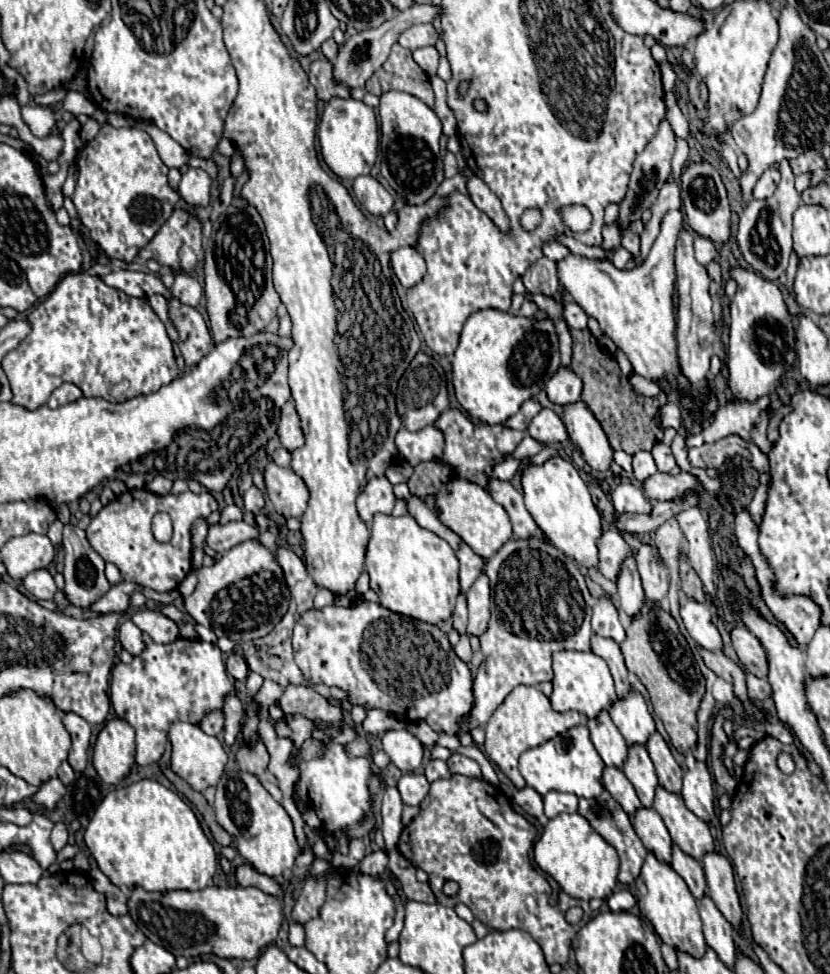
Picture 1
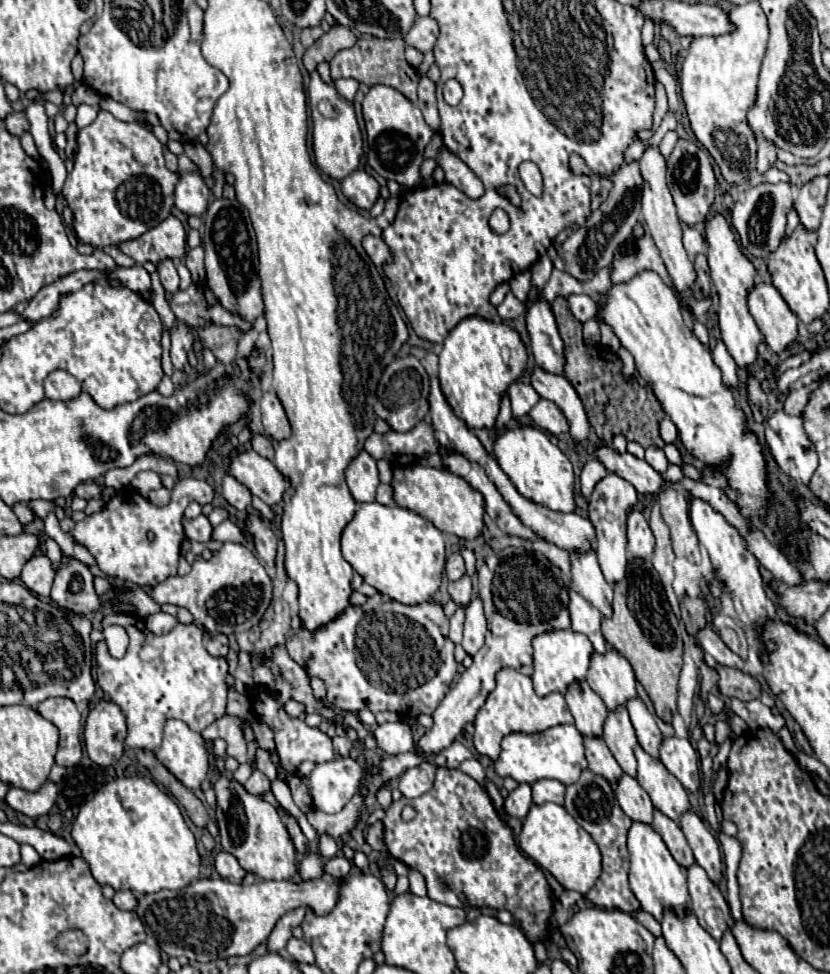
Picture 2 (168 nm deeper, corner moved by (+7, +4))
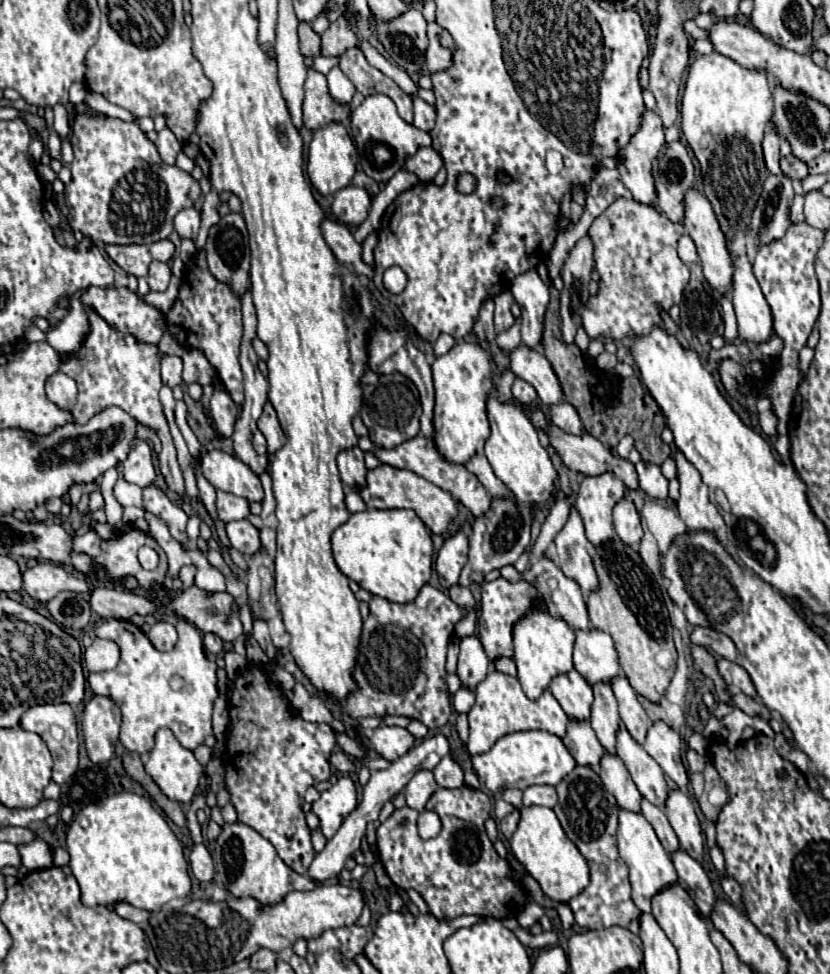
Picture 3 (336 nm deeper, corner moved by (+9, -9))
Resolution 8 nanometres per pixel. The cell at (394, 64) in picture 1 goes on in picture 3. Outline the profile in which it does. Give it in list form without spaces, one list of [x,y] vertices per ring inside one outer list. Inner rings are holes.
[[[358,46],[346,50],[340,56],[340,64],[338,66],[350,78],[350,82],[356,86],[358,92],[362,92],[364,96],[386,94],[388,98],[394,100],[402,120],[412,124],[412,98],[408,94],[404,94],[394,80],[384,76],[378,68],[370,66]]]

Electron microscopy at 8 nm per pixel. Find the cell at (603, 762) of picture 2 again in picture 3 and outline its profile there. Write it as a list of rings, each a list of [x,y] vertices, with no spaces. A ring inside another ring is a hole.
[[[568,718],[568,728],[566,728],[566,736],[562,738],[562,742],[574,756],[576,764],[580,764],[580,766],[596,768],[598,758],[602,758],[602,754],[604,754],[604,748],[598,742],[588,720]]]

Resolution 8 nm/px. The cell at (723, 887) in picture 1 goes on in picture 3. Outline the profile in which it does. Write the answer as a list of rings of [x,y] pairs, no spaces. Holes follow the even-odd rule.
[[[672,788],[668,792],[666,804],[664,804],[664,814],[668,816],[680,846],[696,860],[702,860],[702,852],[704,852],[704,836],[700,830],[700,822],[698,816],[694,812],[694,806],[690,802],[690,798],[680,790],[680,788]]]

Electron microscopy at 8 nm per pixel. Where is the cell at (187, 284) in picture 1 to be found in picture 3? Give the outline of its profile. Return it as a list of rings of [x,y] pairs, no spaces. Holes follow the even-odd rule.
[[[154,260],[154,262],[150,264],[148,284],[150,284],[150,288],[152,288],[154,292],[164,292],[164,290],[168,288],[168,284],[170,284],[170,276],[172,276],[172,272],[170,272],[168,264]]]

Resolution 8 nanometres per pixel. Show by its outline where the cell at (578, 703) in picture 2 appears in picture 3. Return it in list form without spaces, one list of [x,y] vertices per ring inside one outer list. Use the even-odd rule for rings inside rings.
[[[570,670],[566,674],[554,676],[548,688],[570,718],[576,720],[590,718],[592,686],[586,682],[586,678],[580,672]]]

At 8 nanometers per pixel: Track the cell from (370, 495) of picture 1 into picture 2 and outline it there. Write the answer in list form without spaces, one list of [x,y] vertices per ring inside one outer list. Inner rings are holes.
[[[362,451],[360,457],[356,457],[346,469],[346,483],[356,503],[376,501],[376,489],[380,485],[378,467],[376,461],[366,451]]]

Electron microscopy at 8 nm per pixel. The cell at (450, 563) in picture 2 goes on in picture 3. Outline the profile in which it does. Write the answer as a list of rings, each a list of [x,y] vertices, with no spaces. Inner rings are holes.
[[[464,522],[456,534],[448,536],[442,544],[442,548],[436,554],[436,572],[440,578],[442,588],[450,588],[458,584],[458,576],[462,566],[468,560],[468,534],[470,534],[470,524]]]

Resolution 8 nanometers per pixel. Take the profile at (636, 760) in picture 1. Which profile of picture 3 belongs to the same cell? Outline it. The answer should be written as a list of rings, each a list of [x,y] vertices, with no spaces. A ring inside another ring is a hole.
[[[606,682],[594,684],[592,690],[594,690],[594,702],[592,702],[592,712],[590,712],[590,724],[592,724],[600,744],[608,752],[616,754],[614,742],[616,742],[616,730],[620,724],[616,698],[612,694],[610,684],[606,684]]]

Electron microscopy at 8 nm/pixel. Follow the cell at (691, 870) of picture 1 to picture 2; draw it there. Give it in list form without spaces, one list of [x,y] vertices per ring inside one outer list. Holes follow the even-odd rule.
[[[654,811],[654,831],[662,837],[662,841],[666,843],[668,851],[672,853],[672,857],[676,859],[676,863],[684,869],[694,865],[694,855],[692,849],[682,833],[682,829],[668,817],[664,817],[660,811]]]

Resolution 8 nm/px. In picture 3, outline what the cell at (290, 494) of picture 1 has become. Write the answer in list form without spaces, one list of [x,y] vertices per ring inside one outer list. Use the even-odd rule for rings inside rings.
[[[210,450],[200,458],[200,470],[216,490],[242,496],[250,502],[262,502],[264,498],[260,478],[232,454]]]

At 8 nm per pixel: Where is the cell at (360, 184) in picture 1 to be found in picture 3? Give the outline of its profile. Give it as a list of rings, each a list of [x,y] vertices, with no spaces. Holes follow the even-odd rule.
[[[354,184],[336,192],[332,202],[332,214],[348,226],[362,224],[368,218],[368,208],[370,208],[370,194]]]

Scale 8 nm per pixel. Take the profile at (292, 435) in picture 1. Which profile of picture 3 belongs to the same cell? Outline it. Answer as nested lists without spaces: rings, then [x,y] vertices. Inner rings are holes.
[[[266,402],[266,406],[264,406],[264,412],[262,412],[260,420],[258,420],[258,430],[268,440],[268,454],[274,454],[276,450],[280,450],[286,444],[286,436],[284,436],[282,428],[280,428],[278,416],[274,414],[274,406],[270,402]]]

